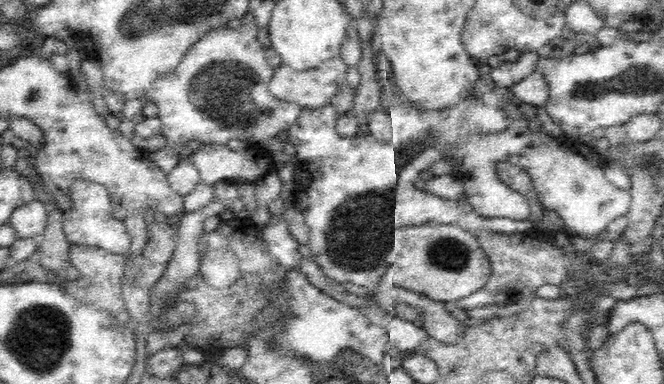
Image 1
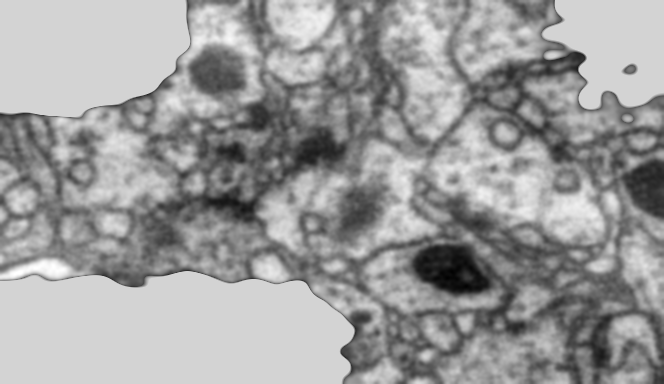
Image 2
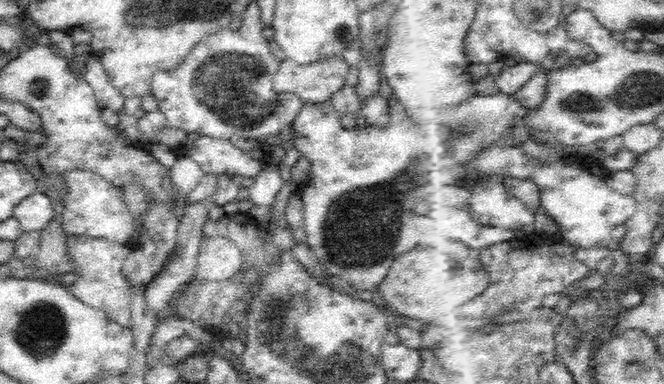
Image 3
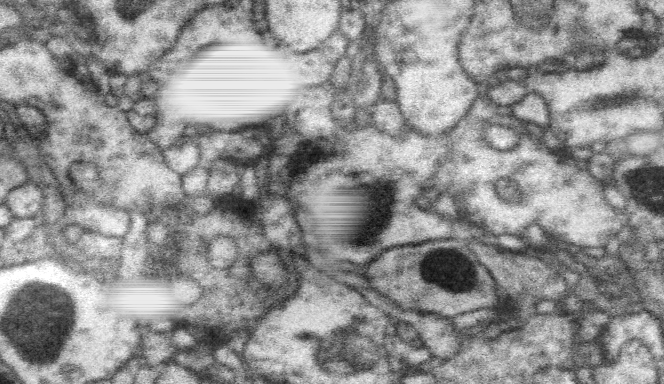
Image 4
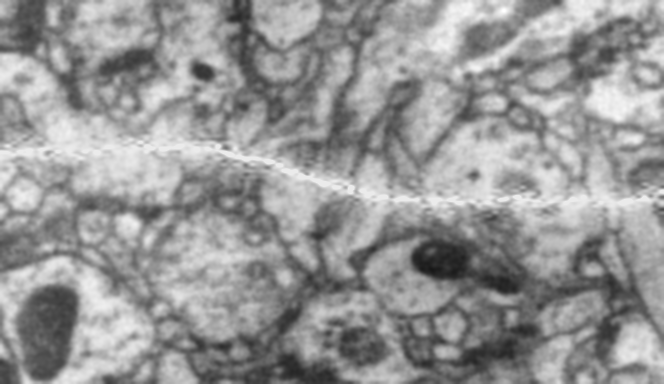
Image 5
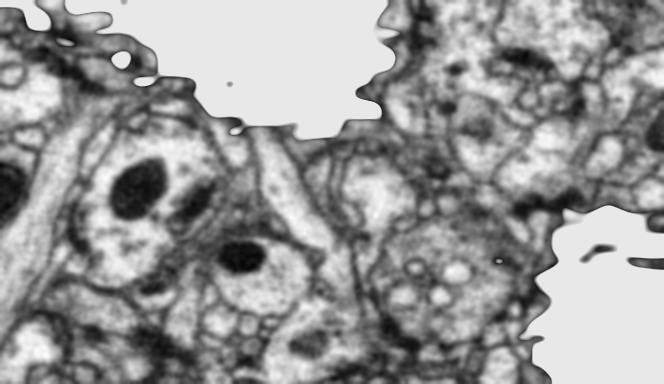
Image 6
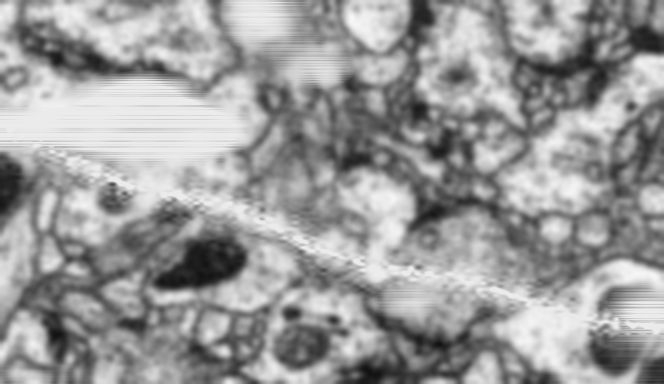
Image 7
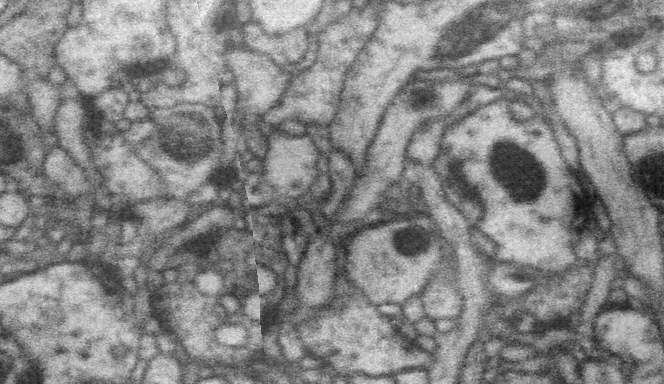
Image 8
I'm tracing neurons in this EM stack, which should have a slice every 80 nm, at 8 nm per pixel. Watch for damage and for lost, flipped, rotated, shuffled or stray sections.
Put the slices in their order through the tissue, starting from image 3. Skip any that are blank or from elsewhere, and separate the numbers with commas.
3, 1, 4, 2, 7, 5, 6, 8

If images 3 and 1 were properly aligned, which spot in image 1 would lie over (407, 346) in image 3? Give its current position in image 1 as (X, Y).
(404, 319)

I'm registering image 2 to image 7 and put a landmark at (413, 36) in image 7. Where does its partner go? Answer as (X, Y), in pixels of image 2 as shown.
(260, 34)

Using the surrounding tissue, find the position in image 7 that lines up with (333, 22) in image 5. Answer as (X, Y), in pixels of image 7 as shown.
(332, 24)

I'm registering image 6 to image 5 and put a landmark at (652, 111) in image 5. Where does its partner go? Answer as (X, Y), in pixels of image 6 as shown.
(3, 111)

